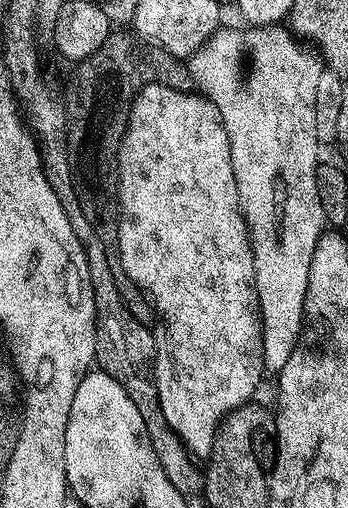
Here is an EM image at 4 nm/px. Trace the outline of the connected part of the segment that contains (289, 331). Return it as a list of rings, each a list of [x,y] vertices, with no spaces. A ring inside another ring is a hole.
[[[267,24],[243,29],[241,32],[238,28],[219,27],[209,43],[191,57],[188,67],[194,75],[197,91],[218,107],[228,134],[232,174],[236,178],[236,190],[242,199],[242,212],[246,216],[250,245],[254,251],[254,289],[258,292],[258,314],[262,317],[262,363],[269,371],[271,368],[271,373],[277,374],[284,362],[288,362],[298,335],[302,333],[308,272],[312,270],[316,244],[327,227],[320,194],[316,194],[320,143],[316,136],[315,97],[324,60],[301,39],[286,36],[285,27]],[[245,60],[250,62],[251,68],[248,89],[243,86],[246,68],[242,63]]]

